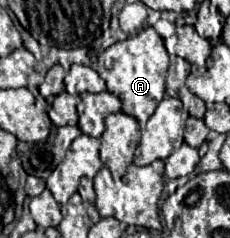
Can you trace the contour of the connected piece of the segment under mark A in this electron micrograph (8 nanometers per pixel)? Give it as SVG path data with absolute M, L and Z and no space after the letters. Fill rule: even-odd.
M146 27L138 35L118 41L110 45L106 51L102 51L98 55L96 71L106 81L108 91L120 97L122 111L138 119L140 125L146 125L148 117L154 113L156 105L164 97L166 71L168 71L168 53L164 41L154 31L154 27Z

